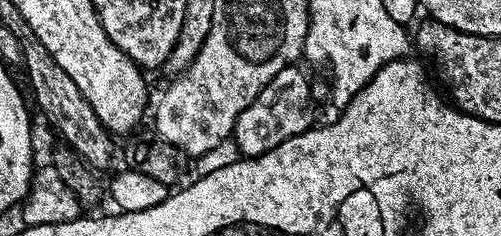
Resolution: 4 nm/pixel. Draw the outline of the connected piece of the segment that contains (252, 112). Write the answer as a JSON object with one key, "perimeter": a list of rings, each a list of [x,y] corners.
{"perimeter":[[[295,65],[281,69],[281,73],[277,73],[277,77],[273,77],[273,81],[269,81],[269,85],[265,85],[259,96],[239,114],[233,138],[239,146],[240,156],[263,155],[269,149],[281,145],[281,141],[289,141],[289,137],[299,135],[312,126],[311,84],[299,69]]]}

